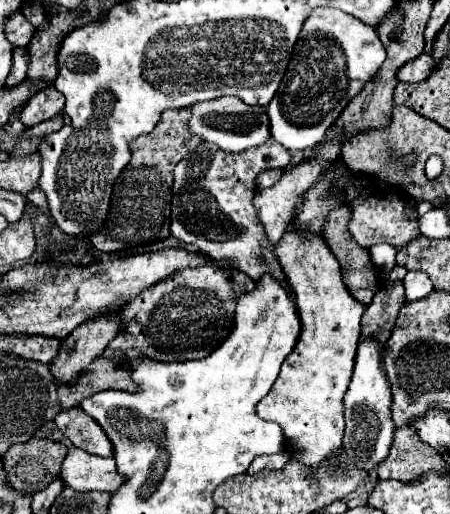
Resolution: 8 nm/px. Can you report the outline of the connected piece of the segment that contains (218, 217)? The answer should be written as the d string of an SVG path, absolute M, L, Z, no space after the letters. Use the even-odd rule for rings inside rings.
M276 141L262 145L260 149L246 149L244 153L224 153L214 145L202 143L174 167L172 235L188 245L196 245L212 259L232 261L236 269L244 271L254 281L258 281L264 273L272 273L290 291L280 263L272 253L272 243L266 241L252 205L256 175L266 169L284 171L288 165L290 151Z

